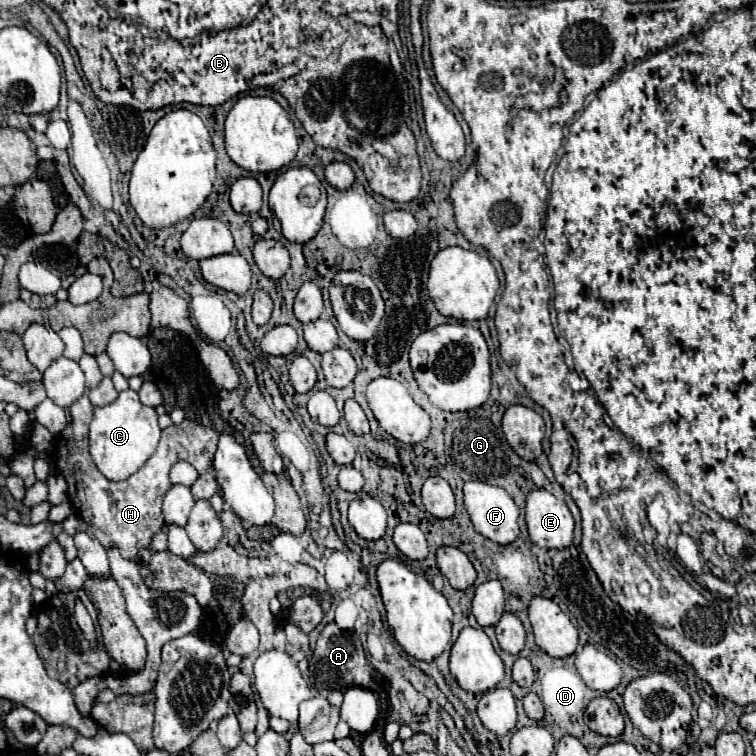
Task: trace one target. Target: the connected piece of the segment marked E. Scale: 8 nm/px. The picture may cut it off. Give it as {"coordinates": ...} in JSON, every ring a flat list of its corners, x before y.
{"coordinates":[[545,489,527,493,525,505,527,529,533,545,545,549,567,549,573,543,575,521,565,505]]}

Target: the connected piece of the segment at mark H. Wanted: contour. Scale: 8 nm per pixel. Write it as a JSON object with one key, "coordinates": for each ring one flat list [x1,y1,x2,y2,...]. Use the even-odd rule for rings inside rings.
{"coordinates":[[89,397,77,399,71,407,73,421,55,439,53,461,56,458,56,467,65,471,65,479,68,485,68,497,77,509,77,515,81,513,81,519,91,523,87,527,87,533,101,541,103,547,117,545,121,555,129,561,137,561,137,553,149,545,149,539,153,533,161,531,165,527,165,519,161,517,161,505,165,499,165,493,169,491,169,469,177,461,191,463,199,475,205,475,213,471,213,453,217,449,217,431,199,423,185,419,181,425,171,425,163,429,159,447,155,455,129,479,125,481,111,481,107,479,97,465,93,463,89,455,89,423,93,419,93,403],[75,481,75,491,71,491,71,483]]}

